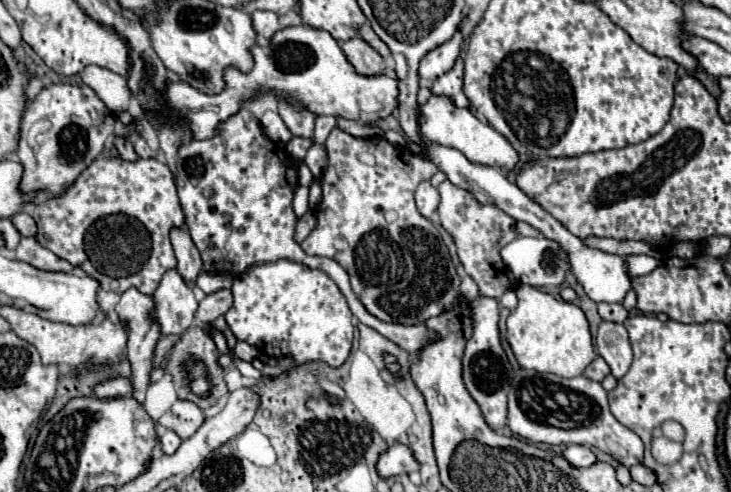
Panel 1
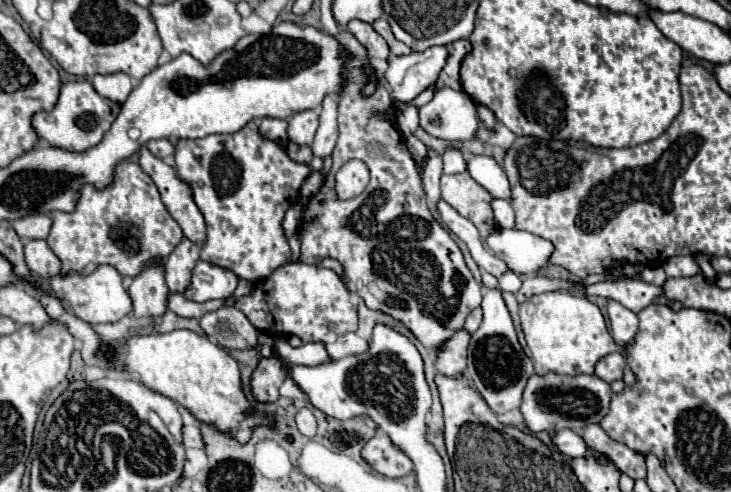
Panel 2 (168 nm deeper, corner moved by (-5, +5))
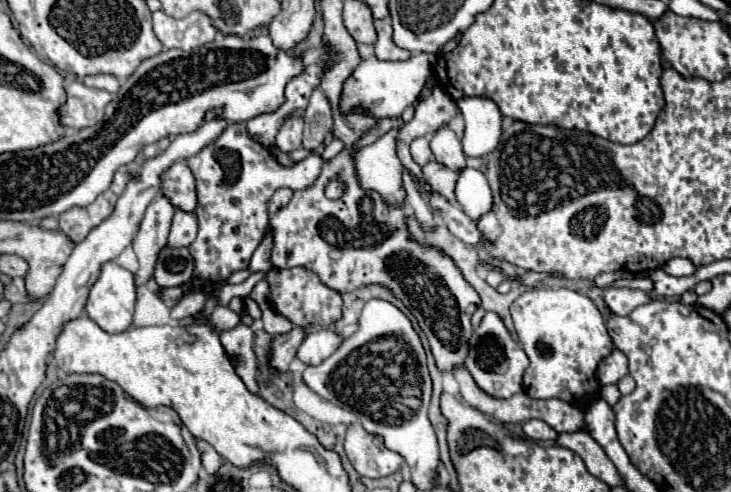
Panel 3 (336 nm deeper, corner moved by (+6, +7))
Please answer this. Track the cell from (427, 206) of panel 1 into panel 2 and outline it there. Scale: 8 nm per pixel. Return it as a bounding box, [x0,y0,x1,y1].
[423,150,443,202]

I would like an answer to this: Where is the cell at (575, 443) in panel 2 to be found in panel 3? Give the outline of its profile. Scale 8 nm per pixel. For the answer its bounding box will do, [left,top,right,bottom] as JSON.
[524,420,558,442]

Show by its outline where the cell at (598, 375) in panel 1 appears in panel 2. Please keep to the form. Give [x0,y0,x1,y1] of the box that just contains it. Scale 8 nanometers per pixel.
[595,352,627,384]

